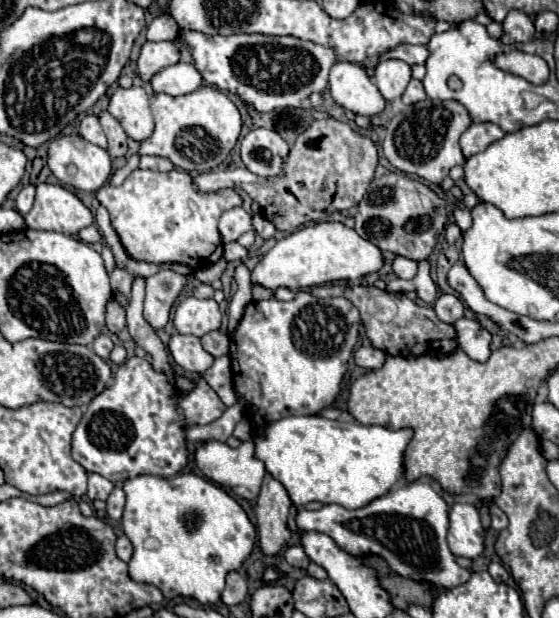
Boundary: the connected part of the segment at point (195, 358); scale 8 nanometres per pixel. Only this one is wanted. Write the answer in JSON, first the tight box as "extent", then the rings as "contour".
{"extent":[168,332,214,374],"contour":[[[174,332],[168,340],[168,348],[174,362],[188,372],[204,374],[214,362],[214,358],[200,346],[200,338],[192,334]]]}

